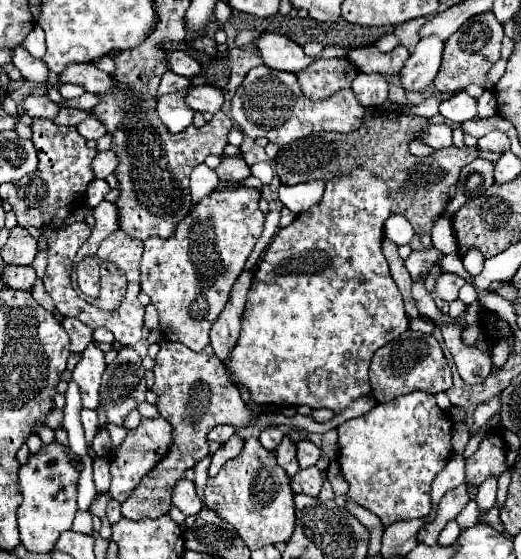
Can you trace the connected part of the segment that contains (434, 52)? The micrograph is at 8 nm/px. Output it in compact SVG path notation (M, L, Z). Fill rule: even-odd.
M433 35L421 39L399 73L403 89L417 91L417 93L423 93L425 89L429 89L439 73L441 53L443 53L441 39Z

